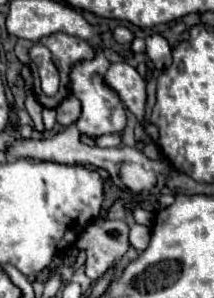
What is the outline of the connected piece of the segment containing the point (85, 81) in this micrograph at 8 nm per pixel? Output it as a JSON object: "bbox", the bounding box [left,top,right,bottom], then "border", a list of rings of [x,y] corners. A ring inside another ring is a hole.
{"bbox":[70,48,126,138],"border":[[[96,48],[96,56],[92,60],[82,60],[74,64],[74,68],[70,70],[70,90],[82,102],[82,114],[76,126],[82,134],[88,134],[92,138],[98,138],[102,134],[122,132],[126,126],[126,114],[122,108],[122,100],[118,100],[118,96],[114,96],[114,92],[110,92],[110,88],[102,84],[102,76],[106,74],[108,66],[110,66],[110,60],[106,58],[104,50]]]}

